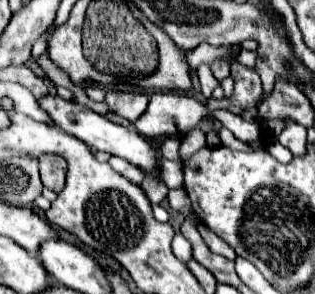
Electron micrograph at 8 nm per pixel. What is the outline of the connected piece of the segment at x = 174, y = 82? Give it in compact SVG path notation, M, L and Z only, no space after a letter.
M163 36L163 48L159 48L159 68L155 72L155 80L143 80L143 88L157 88L157 90L191 90L191 76L193 70L185 60L185 50L175 48L169 36Z

